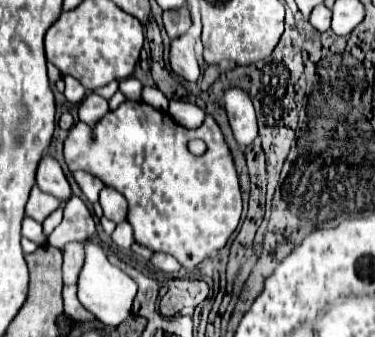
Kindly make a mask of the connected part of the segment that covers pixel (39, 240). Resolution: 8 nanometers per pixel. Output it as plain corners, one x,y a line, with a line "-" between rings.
24,217
22,221
22,237
34,241
36,245
44,245
44,235
42,235
42,225
30,217

